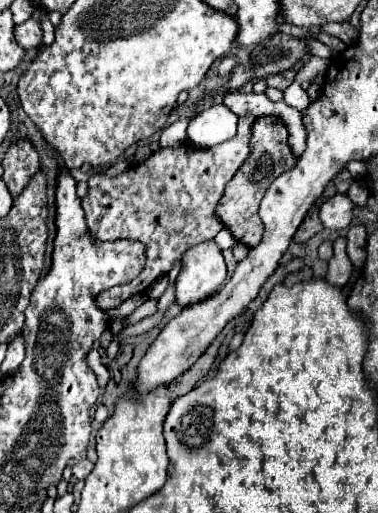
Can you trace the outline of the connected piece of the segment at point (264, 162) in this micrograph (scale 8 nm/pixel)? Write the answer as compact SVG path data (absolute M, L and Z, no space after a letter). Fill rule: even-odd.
M258 117L252 125L252 137L250 137L250 155L246 163L238 169L234 179L228 183L218 207L216 217L224 223L224 227L230 229L234 239L246 247L256 247L262 239L264 225L258 217L260 201L270 187L270 183L282 175L284 171L290 171L296 165L296 159L288 147L288 131L280 117Z

